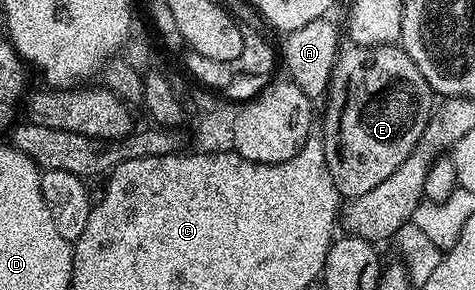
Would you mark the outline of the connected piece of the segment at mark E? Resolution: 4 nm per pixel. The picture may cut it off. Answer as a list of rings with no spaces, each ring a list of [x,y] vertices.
[[[396,43],[345,48],[328,80],[327,101],[322,130],[326,163],[344,199],[366,195],[406,163],[434,108],[434,94],[422,71]]]

